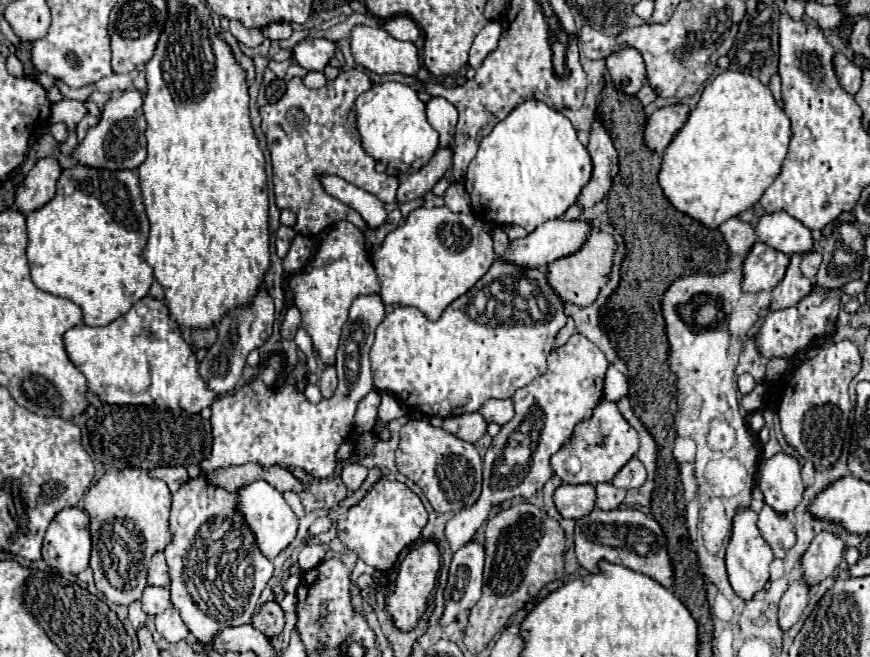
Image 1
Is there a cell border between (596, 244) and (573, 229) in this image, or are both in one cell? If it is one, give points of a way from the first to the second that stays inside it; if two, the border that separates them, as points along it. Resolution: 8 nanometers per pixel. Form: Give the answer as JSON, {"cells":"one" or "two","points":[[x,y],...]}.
{"cells":"two","points":[[545,267],[553,264],[556,260],[576,254],[584,246],[586,240],[590,237],[591,231],[593,231]]}

